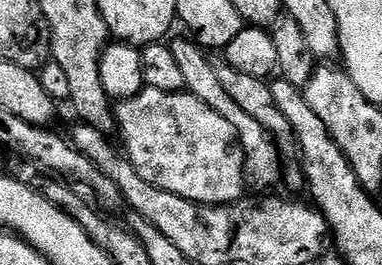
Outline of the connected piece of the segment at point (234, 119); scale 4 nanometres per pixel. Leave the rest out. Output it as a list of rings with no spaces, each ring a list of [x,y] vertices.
[[[184,37],[172,39],[168,45],[182,72],[185,90],[194,94],[199,100],[203,100],[203,104],[207,104],[207,108],[219,112],[219,116],[223,116],[223,120],[227,120],[227,124],[231,124],[237,137],[237,145],[241,147],[241,154],[245,157],[246,187],[250,191],[271,189],[280,178],[283,178],[283,170],[281,174],[283,159],[281,153],[277,151],[276,142],[269,137],[269,133],[257,120],[247,116],[247,112],[243,112],[243,108],[239,108],[239,104],[235,104],[235,100],[231,100],[231,96],[227,96],[223,84],[219,84],[219,76],[215,76],[215,64],[213,60],[209,60],[210,55],[202,50],[192,37]]]

